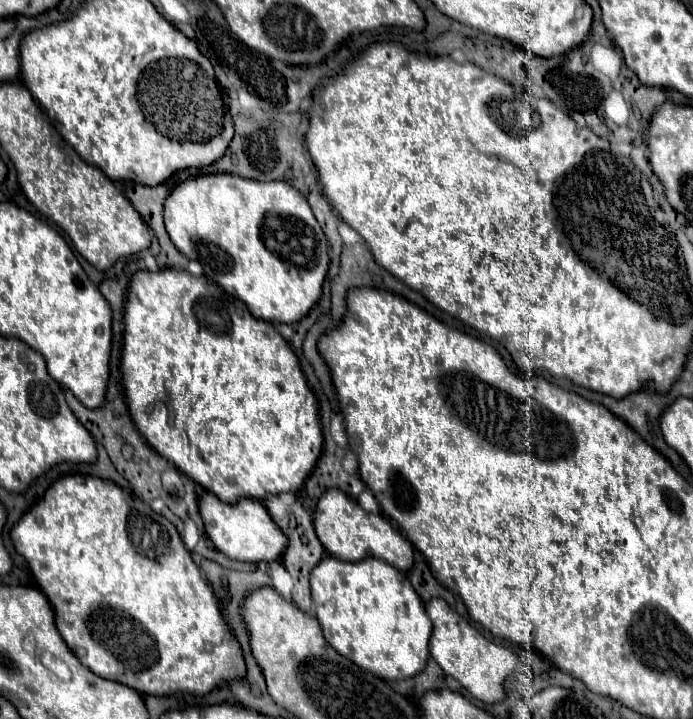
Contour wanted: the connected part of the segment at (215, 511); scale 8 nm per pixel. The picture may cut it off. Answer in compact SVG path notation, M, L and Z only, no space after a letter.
M204 492L200 498L200 514L204 520L204 530L216 550L224 552L232 560L270 562L278 560L288 546L286 534L276 526L276 522L260 500L240 498L236 504L224 504L216 494Z

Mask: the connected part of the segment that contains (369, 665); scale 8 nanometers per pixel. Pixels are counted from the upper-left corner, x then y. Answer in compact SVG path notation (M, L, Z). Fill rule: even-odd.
M324 556L312 570L310 584L316 618L336 652L384 680L402 680L424 670L432 622L406 574L376 558L344 562Z

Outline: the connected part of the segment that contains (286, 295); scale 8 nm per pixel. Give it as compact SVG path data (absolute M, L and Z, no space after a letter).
M208 174L208 176L190 178L190 180L178 184L170 192L170 196L166 198L166 202L164 202L164 224L166 224L166 230L172 238L172 242L176 244L176 248L186 258L198 260L204 268L204 274L208 278L212 278L216 284L220 284L228 294L240 298L248 306L248 310L254 314L254 318L262 318L262 320L268 320L268 322L292 324L292 322L302 320L322 296L322 284L324 284L324 278L326 278L326 272L328 272L328 266L330 266L328 264L330 262L328 260L328 242L326 242L326 236L324 236L318 220L314 218L314 214L310 210L310 204L306 202L306 198L294 186L288 186L288 182L252 182L252 180L234 176L234 174Z

